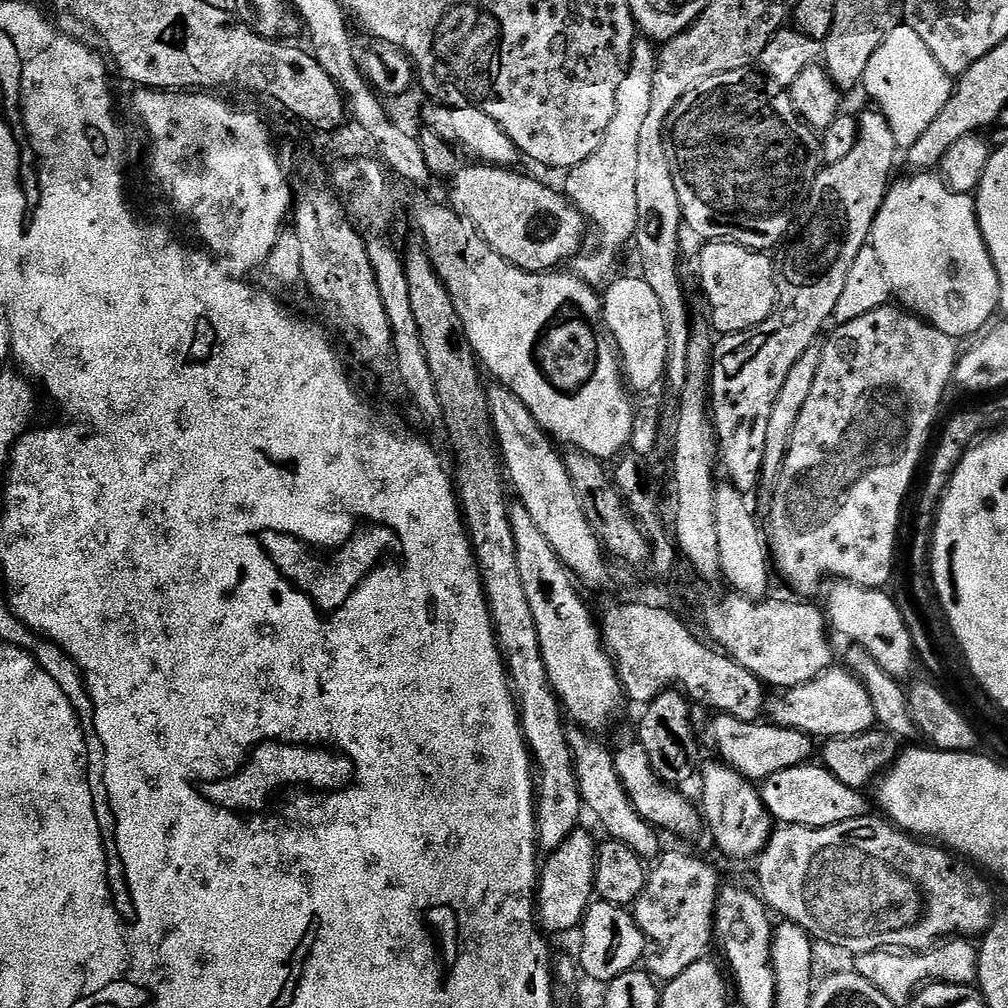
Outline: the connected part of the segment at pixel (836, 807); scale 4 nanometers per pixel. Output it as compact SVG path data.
M805 763L774 773L761 785L765 807L777 823L784 826L825 828L840 822L856 820L869 813L870 808L861 791L845 786L822 764Z

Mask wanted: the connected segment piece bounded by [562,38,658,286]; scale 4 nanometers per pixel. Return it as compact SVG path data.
M647 38L637 39L633 44L632 57L624 72L622 86L618 86L618 102L614 102L614 118L610 118L610 126L598 150L594 150L594 154L590 154L586 162L582 162L565 175L568 177L564 180L564 188L562 187L563 195L591 227L593 224L597 228L596 236L587 237L582 251L574 260L575 275L593 286L603 285L609 279L608 271L616 260L616 251L626 247L627 244L629 247L636 234L638 141L646 117L650 115L650 97L654 91L657 55L653 41Z

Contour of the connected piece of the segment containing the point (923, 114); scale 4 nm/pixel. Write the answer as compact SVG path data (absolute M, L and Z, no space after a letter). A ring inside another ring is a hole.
M901 22L894 26L885 41L874 51L873 58L866 65L862 88L868 91L875 107L890 122L897 149L910 149L930 124L942 113L946 102L950 102L954 87L953 77L947 76L934 62L934 54L926 47L926 42L918 38L918 33Z

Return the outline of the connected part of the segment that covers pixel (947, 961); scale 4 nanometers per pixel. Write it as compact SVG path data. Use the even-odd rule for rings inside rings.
M952 938L927 952L897 954L896 952L871 952L855 957L855 971L874 985L890 1002L904 1006L911 1001L914 993L929 982L942 984L971 985L978 970L978 948L971 939Z

